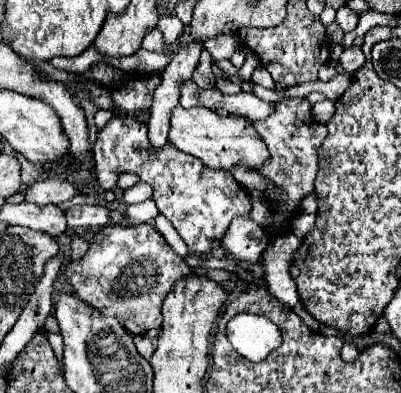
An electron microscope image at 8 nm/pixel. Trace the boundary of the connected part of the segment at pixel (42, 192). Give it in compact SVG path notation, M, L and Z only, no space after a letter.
M48 177L46 181L36 181L26 189L26 201L36 205L60 205L68 199L72 199L78 193L78 187L72 185L68 179L60 177Z

